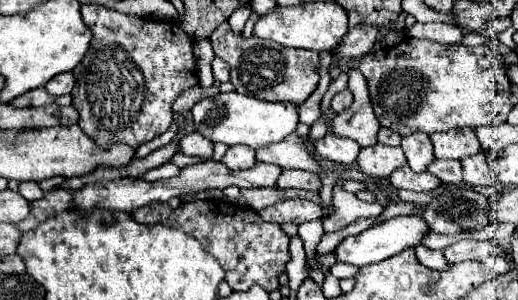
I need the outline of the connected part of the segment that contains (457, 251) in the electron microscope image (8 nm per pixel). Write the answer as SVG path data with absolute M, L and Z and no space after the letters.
M471 240L471 242L457 242L449 248L445 248L443 254L449 264L455 264L455 262L465 262L465 260L485 260L485 258L497 254L499 250L501 248L489 240L483 240L483 242Z

